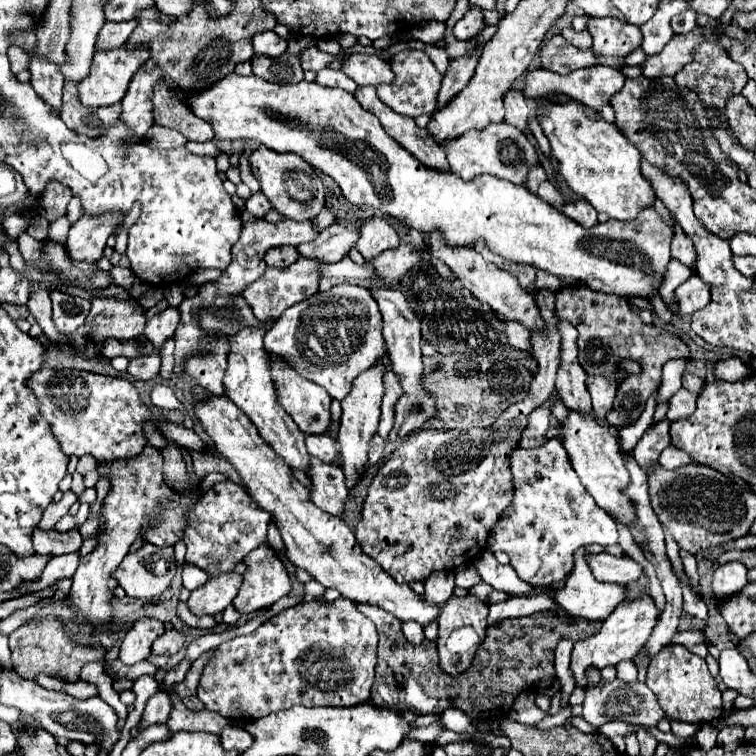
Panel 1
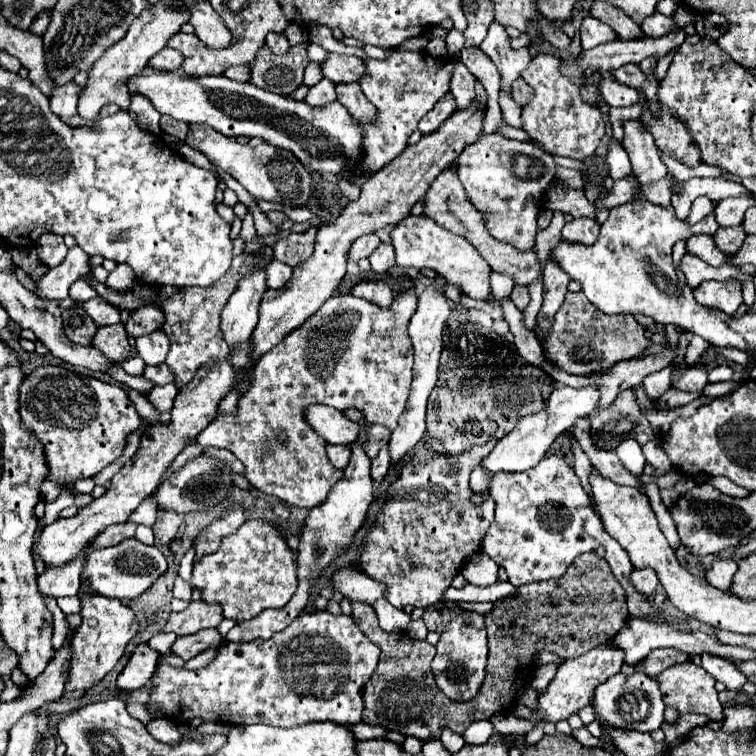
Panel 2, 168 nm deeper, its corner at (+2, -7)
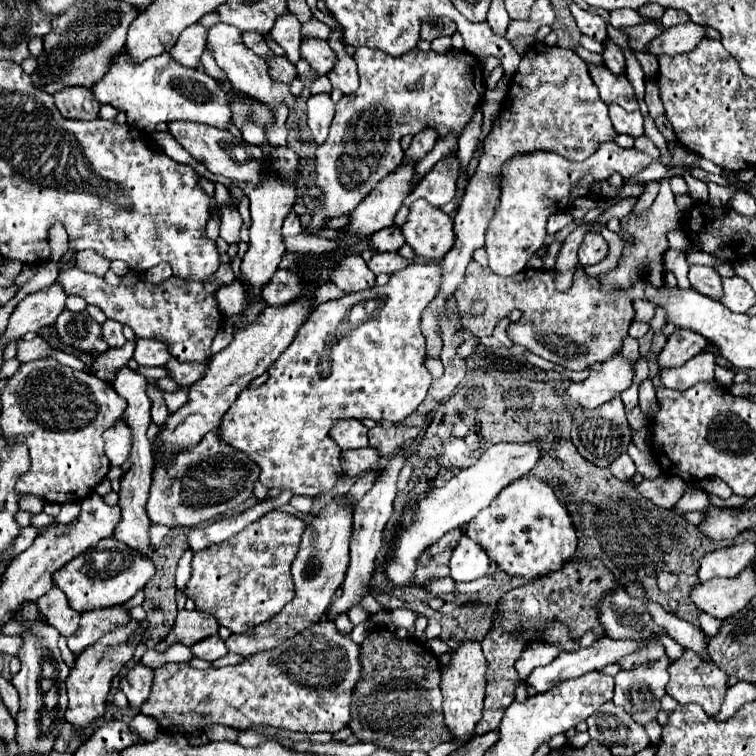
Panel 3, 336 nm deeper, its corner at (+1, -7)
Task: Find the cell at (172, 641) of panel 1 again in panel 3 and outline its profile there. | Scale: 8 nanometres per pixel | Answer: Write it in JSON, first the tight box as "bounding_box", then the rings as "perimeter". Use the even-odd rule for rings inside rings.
{"bounding_box":[190,634,228,662],"perimeter":[[[218,634],[210,636],[208,640],[202,640],[200,644],[194,644],[190,650],[192,650],[192,654],[196,658],[208,660],[208,662],[214,662],[214,660],[218,660],[218,658],[222,658],[222,656],[228,654],[228,650],[224,646],[224,640]]]}

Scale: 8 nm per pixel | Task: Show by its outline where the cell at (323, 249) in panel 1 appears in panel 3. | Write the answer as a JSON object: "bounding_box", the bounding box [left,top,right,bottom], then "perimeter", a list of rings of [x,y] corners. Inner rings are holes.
{"bounding_box":[372,226,406,252],"perimeter":[[[392,226],[392,228],[384,228],[376,234],[372,234],[372,246],[378,250],[378,252],[390,252],[390,250],[400,250],[406,242],[404,242],[404,236],[400,232],[398,226]]]}

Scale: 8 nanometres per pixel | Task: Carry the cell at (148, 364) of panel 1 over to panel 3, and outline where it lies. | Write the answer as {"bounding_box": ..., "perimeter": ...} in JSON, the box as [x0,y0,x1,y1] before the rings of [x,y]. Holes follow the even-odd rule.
{"bounding_box":[166,358,208,386],"perimeter":[[[170,358],[166,368],[170,370],[172,380],[176,380],[180,386],[190,386],[196,380],[200,380],[200,376],[204,376],[204,368],[208,368],[208,360],[204,360],[200,364],[180,364]]]}

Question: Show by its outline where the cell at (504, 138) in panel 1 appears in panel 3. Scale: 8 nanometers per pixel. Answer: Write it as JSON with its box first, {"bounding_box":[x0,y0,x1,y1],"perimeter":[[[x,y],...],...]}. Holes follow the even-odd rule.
{"bounding_box":[484,142,654,276],"perimeter":[[[616,142],[602,144],[594,156],[580,164],[572,164],[570,160],[564,160],[562,156],[556,156],[552,152],[532,152],[514,156],[502,168],[500,204],[486,232],[484,248],[488,252],[490,270],[500,276],[514,276],[522,272],[532,254],[544,244],[548,216],[556,214],[558,210],[570,208],[576,200],[576,192],[580,186],[584,190],[590,190],[592,184],[608,180],[614,172],[628,180],[652,162],[654,160],[648,154],[638,152],[636,148],[620,148]]]}

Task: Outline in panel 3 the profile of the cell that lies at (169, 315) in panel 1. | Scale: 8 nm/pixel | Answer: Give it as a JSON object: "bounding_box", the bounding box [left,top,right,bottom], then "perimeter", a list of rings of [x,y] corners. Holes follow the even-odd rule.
{"bounding_box":[134,340,170,366],"perimeter":[[[136,340],[134,360],[140,366],[164,366],[170,356],[164,344],[160,344],[158,340]]]}

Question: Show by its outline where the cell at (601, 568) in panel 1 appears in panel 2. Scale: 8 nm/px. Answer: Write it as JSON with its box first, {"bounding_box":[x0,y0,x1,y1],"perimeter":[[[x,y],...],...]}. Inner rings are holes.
{"bounding_box":[631,570,657,596],"perimeter":[[[633,570],[631,572],[631,584],[635,584],[635,588],[639,592],[643,592],[643,596],[651,596],[657,588],[657,576],[651,570]]]}

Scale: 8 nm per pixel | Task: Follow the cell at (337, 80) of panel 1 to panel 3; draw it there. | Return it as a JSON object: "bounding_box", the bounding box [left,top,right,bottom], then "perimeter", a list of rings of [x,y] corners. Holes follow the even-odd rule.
{"bounding_box":[306,94,334,146],"perimeter":[[[314,94],[306,102],[306,112],[308,112],[308,126],[314,134],[314,144],[320,146],[324,144],[328,136],[330,122],[334,118],[334,102],[330,94]]]}

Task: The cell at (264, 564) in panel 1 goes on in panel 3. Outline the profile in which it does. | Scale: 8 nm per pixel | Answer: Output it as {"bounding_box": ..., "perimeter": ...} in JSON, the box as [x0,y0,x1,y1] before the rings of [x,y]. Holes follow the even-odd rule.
{"bounding_box":[186,510,306,634],"perimeter":[[[272,510],[228,540],[206,546],[194,554],[186,596],[194,598],[200,612],[212,614],[232,634],[242,634],[270,620],[294,598],[290,564],[296,558],[306,526],[298,516]]]}

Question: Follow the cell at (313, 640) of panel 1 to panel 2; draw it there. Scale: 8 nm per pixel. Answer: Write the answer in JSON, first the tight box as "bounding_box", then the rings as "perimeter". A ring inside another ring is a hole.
{"bounding_box":[149,610,379,728],"perimeter":[[[327,610],[305,612],[297,616],[283,632],[269,640],[227,642],[217,648],[215,658],[199,670],[161,666],[155,672],[155,690],[149,698],[163,710],[163,716],[173,716],[179,722],[191,718],[223,722],[223,724],[271,724],[291,728],[307,722],[331,720],[337,724],[357,724],[363,714],[363,686],[373,676],[379,662],[379,646],[367,640],[351,616],[331,614]]]}

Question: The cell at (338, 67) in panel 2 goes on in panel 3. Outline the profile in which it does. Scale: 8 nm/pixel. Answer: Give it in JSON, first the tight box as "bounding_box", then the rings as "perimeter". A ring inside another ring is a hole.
{"bounding_box":[300,36,336,74],"perimeter":[[[304,36],[300,46],[300,58],[304,58],[318,74],[328,74],[336,62],[332,48],[326,40]]]}

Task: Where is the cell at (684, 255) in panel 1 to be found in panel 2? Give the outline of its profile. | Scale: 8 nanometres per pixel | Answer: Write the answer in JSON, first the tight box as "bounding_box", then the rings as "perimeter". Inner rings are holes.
{"bounding_box":[679,254,753,288],"perimeter":[[[685,254],[679,262],[679,270],[685,274],[687,284],[691,288],[697,288],[701,282],[707,280],[739,280],[739,282],[747,282],[753,280],[751,274],[743,274],[741,270],[737,270],[735,266],[721,266],[721,268],[713,268],[707,262],[703,262],[697,256]]]}

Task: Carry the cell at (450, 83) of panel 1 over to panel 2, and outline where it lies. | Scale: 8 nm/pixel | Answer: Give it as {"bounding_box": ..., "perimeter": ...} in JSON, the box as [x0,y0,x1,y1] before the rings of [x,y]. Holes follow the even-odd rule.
{"bounding_box":[419,92,457,134],"perimeter":[[[447,92],[447,96],[443,96],[443,100],[439,100],[439,104],[435,104],[435,108],[431,112],[427,112],[427,116],[423,116],[423,120],[419,122],[419,130],[423,134],[437,130],[457,108],[455,96],[453,92]]]}

